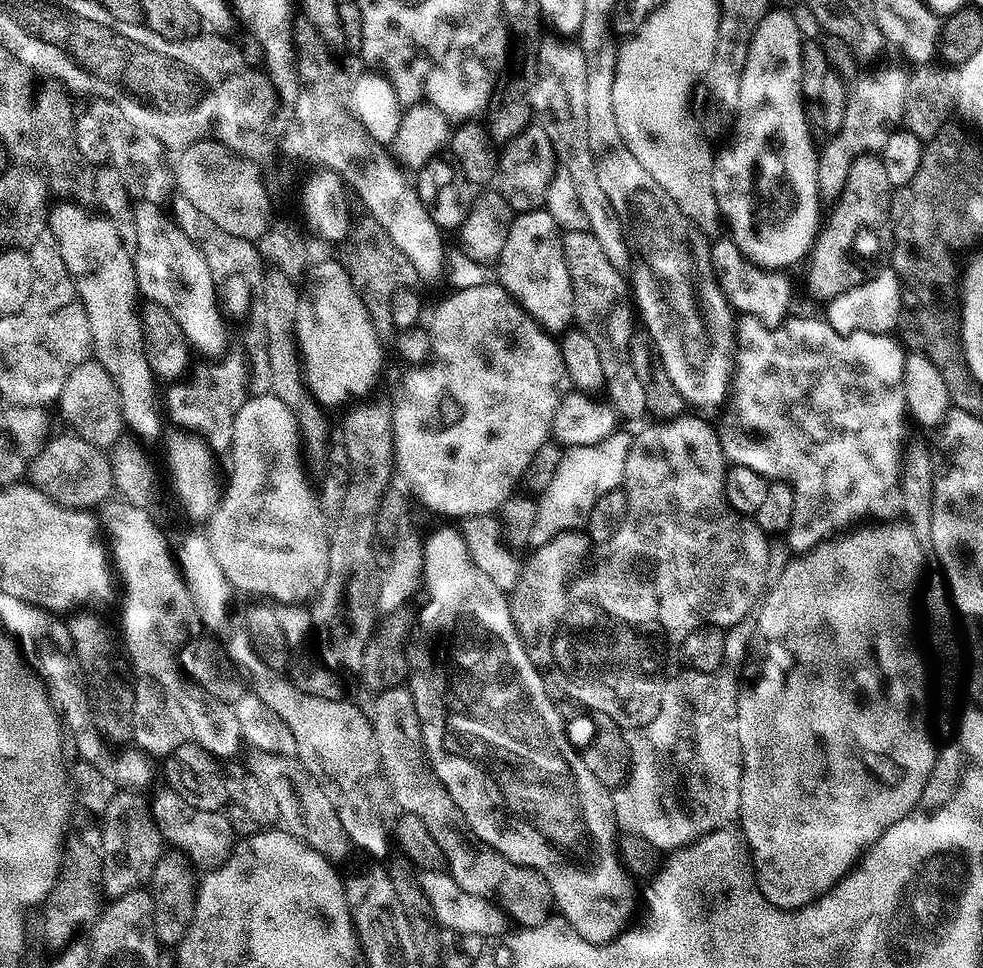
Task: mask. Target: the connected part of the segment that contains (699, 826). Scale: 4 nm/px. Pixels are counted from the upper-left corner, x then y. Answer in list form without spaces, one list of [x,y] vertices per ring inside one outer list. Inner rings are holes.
[[[728,670],[718,672],[705,672],[703,674],[677,675],[666,686],[662,694],[662,706],[658,714],[649,724],[643,724],[640,728],[631,729],[626,736],[628,772],[626,779],[612,792],[612,816],[616,820],[617,829],[629,836],[637,836],[647,842],[653,850],[671,850],[692,844],[699,836],[729,827],[740,815],[740,783],[742,782],[742,758],[740,757],[740,742],[738,740],[738,680],[728,673]]]

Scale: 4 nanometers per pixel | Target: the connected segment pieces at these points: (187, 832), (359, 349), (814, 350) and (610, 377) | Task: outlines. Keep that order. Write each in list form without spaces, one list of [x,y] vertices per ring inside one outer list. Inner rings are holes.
[[[164,786],[161,789],[161,792],[150,800],[152,821],[160,832],[161,841],[165,845],[173,844],[177,848],[173,849],[183,854],[187,863],[197,869],[200,867],[200,870],[211,870],[223,864],[234,847],[234,833],[223,811],[196,810],[173,788]]]
[[[336,259],[320,260],[315,264],[316,261],[307,269],[302,280],[294,339],[302,365],[304,383],[312,399],[321,406],[344,404],[348,400],[348,392],[352,396],[364,396],[375,386],[376,379],[380,376],[380,363],[384,360],[383,354],[380,353],[382,336],[374,330],[364,300],[352,284],[350,274],[344,269],[343,263]]]
[[[741,315],[738,320],[738,361],[734,373],[734,389],[730,398],[730,405],[736,411],[736,420],[752,432],[728,432],[720,436],[720,445],[724,451],[725,461],[729,465],[741,464],[754,470],[768,482],[783,482],[790,486],[794,508],[792,510],[792,524],[786,533],[787,547],[793,553],[805,554],[816,549],[825,540],[833,539],[843,528],[864,520],[867,516],[881,516],[881,521],[888,522],[897,515],[901,507],[900,485],[902,461],[904,456],[904,420],[906,424],[906,394],[902,386],[902,370],[904,369],[905,349],[899,339],[888,334],[870,334],[869,332],[855,332],[854,334],[838,334],[828,325],[827,319],[815,320],[812,316],[796,316],[783,320],[777,328],[767,328],[758,318]]]
[[[564,232],[563,237],[564,257],[574,290],[572,314],[575,327],[581,328],[598,350],[604,375],[603,391],[608,403],[616,409],[617,417],[636,420],[645,415],[646,398],[643,397],[642,382],[638,382],[638,374],[634,374],[634,366],[630,362],[634,304],[630,299],[629,281],[625,273],[610,262],[592,232]]]

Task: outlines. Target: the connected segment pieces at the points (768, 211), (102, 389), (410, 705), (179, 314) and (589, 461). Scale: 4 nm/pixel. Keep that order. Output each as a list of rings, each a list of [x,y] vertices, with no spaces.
[[[779,6],[773,7],[758,22],[758,30],[754,30],[754,38],[750,38],[750,50],[746,54],[746,66],[742,70],[742,86],[738,93],[738,110],[734,121],[734,131],[731,133],[732,141],[724,149],[717,151],[712,166],[712,181],[716,191],[716,201],[720,207],[720,214],[726,228],[729,228],[730,238],[742,250],[748,260],[753,260],[760,268],[771,268],[773,270],[788,270],[791,264],[796,264],[805,259],[811,253],[812,243],[816,241],[816,234],[822,224],[822,212],[820,216],[820,190],[818,188],[818,144],[814,139],[813,129],[810,127],[810,116],[804,107],[806,101],[802,94],[802,50],[805,41],[801,39],[797,23],[792,17],[791,11],[783,12]]]
[[[89,358],[86,363],[74,368],[73,373],[66,380],[66,385],[63,386],[58,407],[71,427],[69,429],[84,441],[99,448],[106,450],[113,447],[121,439],[119,438],[121,432],[123,434],[125,431],[118,386],[114,384],[110,374],[106,373],[106,368],[95,358]]]
[[[407,687],[384,688],[371,697],[370,719],[374,738],[380,755],[380,771],[388,783],[388,795],[397,809],[408,806],[414,818],[422,818],[426,830],[438,842],[444,855],[448,875],[466,890],[466,894],[476,894],[478,898],[492,901],[509,921],[517,920],[520,928],[533,928],[546,922],[553,911],[552,891],[544,876],[521,864],[510,862],[502,854],[480,843],[468,831],[468,823],[450,798],[450,794],[440,785],[427,763],[418,764],[424,755],[424,743],[420,737],[418,714],[414,710],[414,698]]]
[[[143,198],[144,200],[140,200],[137,204],[134,204],[134,211],[132,213],[132,228],[134,229],[134,233],[136,232],[136,248],[134,244],[134,259],[136,261],[136,286],[141,297],[144,297],[147,301],[150,301],[153,304],[161,304],[162,306],[166,306],[166,310],[170,310],[170,314],[174,314],[174,322],[178,322],[178,326],[182,326],[182,330],[184,331],[184,336],[188,340],[189,345],[193,349],[196,348],[201,352],[201,357],[204,358],[216,358],[221,355],[229,347],[230,344],[230,334],[226,329],[226,321],[222,315],[221,305],[218,303],[218,297],[216,295],[216,287],[214,286],[214,278],[210,274],[210,266],[206,262],[206,258],[204,257],[205,249],[203,247],[199,248],[198,245],[195,244],[194,241],[191,240],[190,237],[187,236],[186,233],[183,232],[182,229],[179,228],[178,225],[175,224],[174,221],[171,220],[170,217],[167,216],[166,213],[160,209],[161,205],[157,203],[157,201],[151,198]]]
[[[617,430],[610,438],[598,442],[594,446],[565,447],[561,451],[558,471],[554,473],[554,478],[550,478],[550,486],[543,488],[538,496],[537,512],[540,513],[540,540],[545,540],[548,543],[561,533],[579,529],[585,523],[590,506],[594,506],[594,502],[598,502],[598,498],[602,498],[602,494],[615,492],[623,485],[626,454],[630,454],[632,449],[632,437],[631,431]]]

